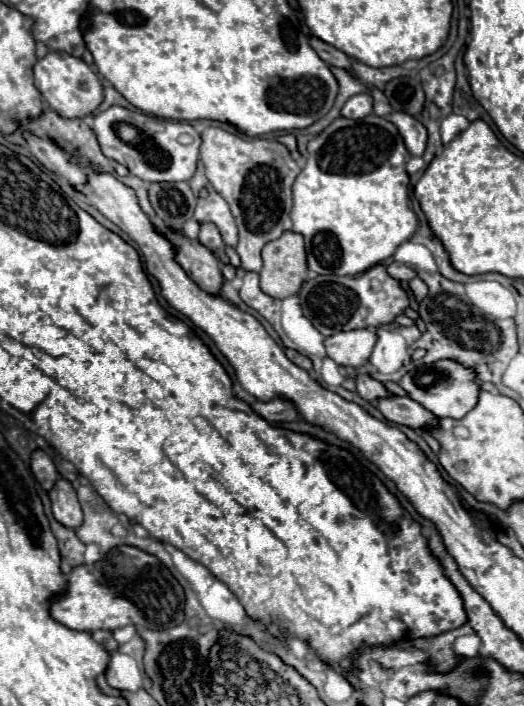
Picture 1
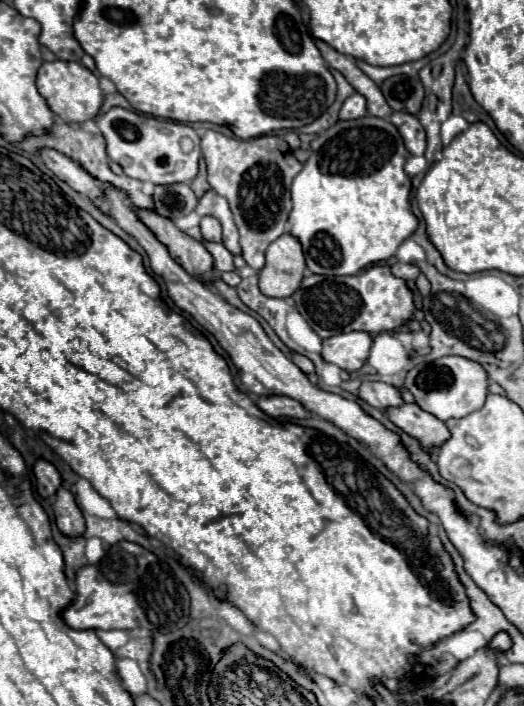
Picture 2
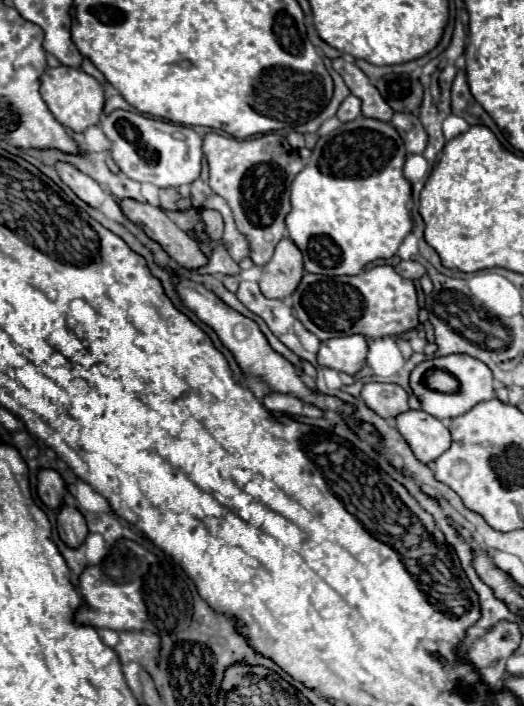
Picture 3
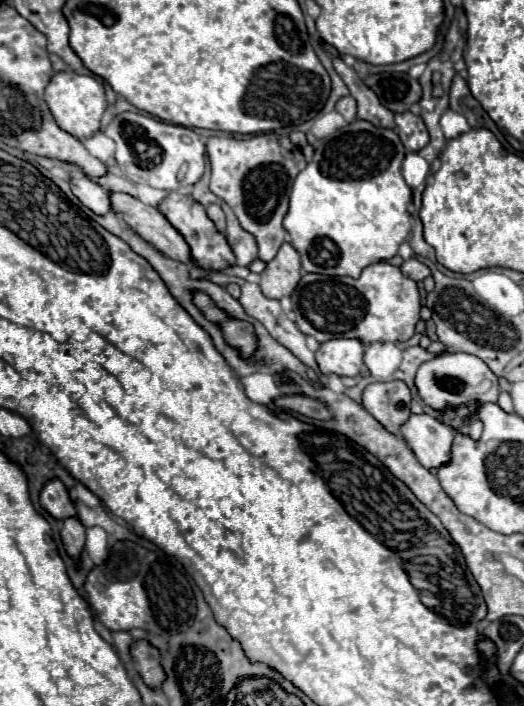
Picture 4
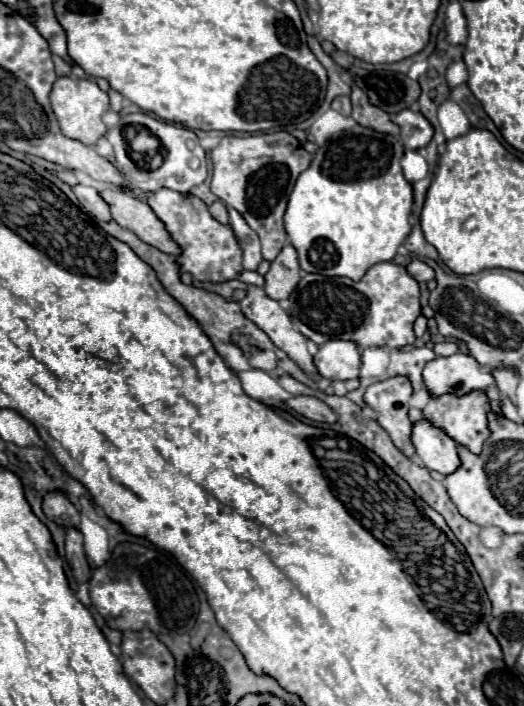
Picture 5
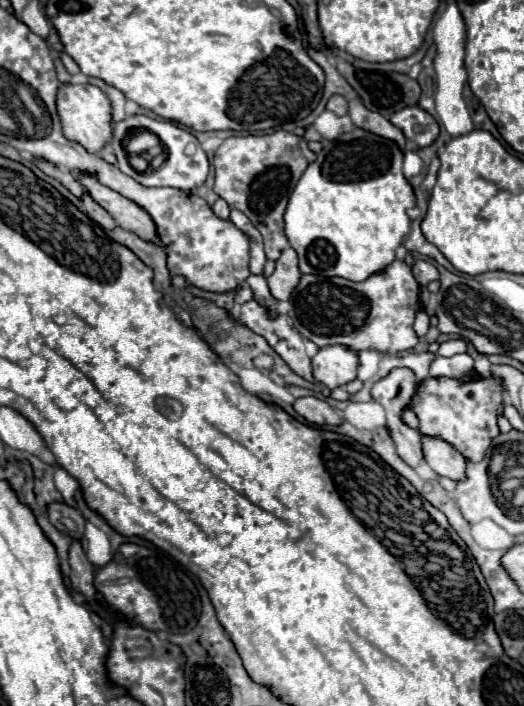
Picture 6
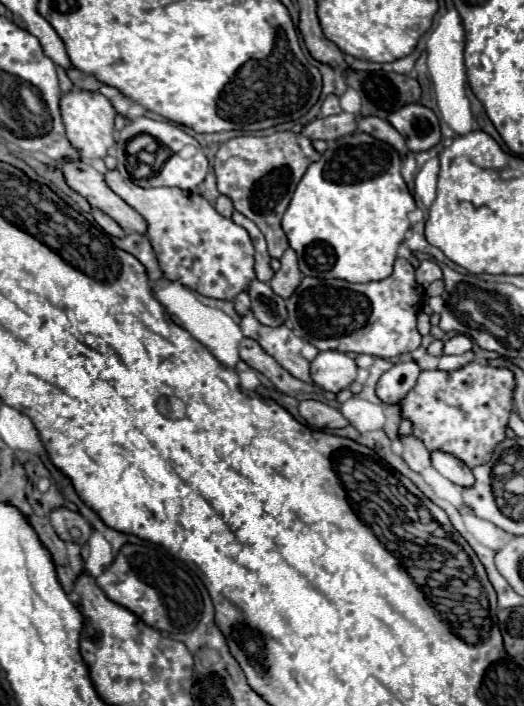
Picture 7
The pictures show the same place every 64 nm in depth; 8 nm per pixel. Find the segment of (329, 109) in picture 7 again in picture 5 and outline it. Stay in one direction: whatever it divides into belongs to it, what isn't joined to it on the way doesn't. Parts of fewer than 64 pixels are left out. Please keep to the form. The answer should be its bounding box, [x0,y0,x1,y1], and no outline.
[332,96,352,116]

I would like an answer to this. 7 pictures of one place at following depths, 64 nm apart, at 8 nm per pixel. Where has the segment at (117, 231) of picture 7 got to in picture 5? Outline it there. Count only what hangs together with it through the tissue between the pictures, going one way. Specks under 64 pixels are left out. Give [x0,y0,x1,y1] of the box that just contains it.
[72,184,110,222]

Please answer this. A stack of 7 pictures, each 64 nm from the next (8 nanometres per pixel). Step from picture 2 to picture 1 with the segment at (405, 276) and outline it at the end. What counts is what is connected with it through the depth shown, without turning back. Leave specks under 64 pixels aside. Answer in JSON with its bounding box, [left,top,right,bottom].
[386,262,416,282]

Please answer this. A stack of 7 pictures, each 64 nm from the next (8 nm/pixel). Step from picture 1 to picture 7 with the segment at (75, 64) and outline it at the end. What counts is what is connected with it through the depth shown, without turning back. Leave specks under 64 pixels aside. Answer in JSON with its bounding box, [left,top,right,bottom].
[60,88,116,160]

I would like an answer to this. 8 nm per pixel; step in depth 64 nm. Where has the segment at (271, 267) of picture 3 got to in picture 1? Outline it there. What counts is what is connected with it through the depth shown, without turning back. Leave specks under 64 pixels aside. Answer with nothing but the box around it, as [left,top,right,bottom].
[260,232,308,298]

